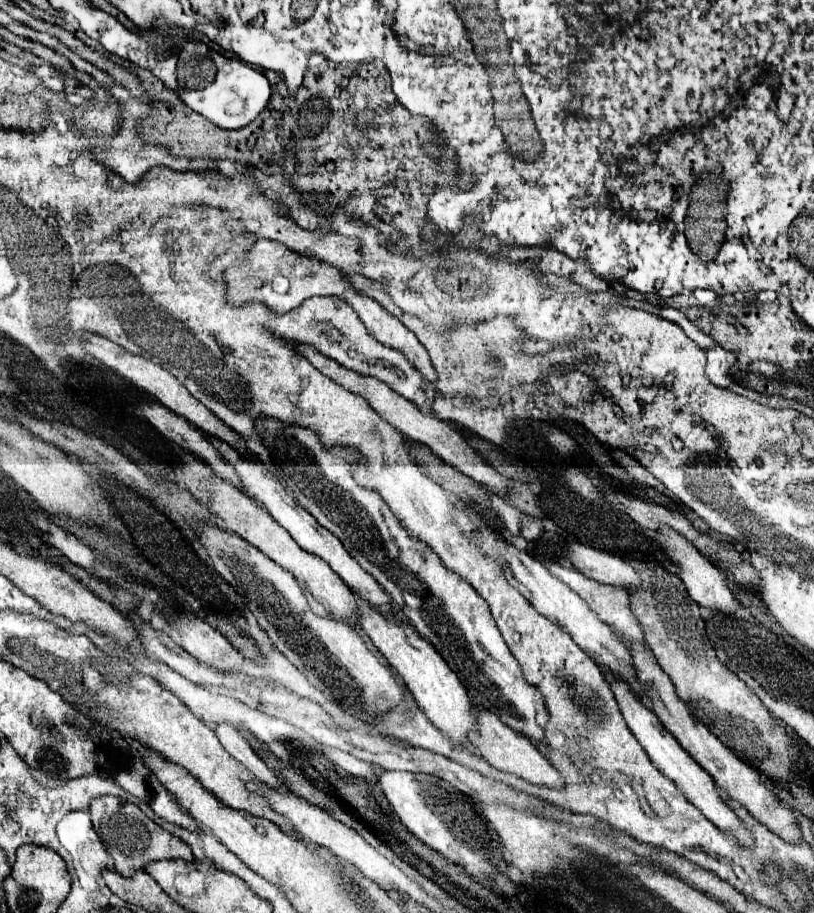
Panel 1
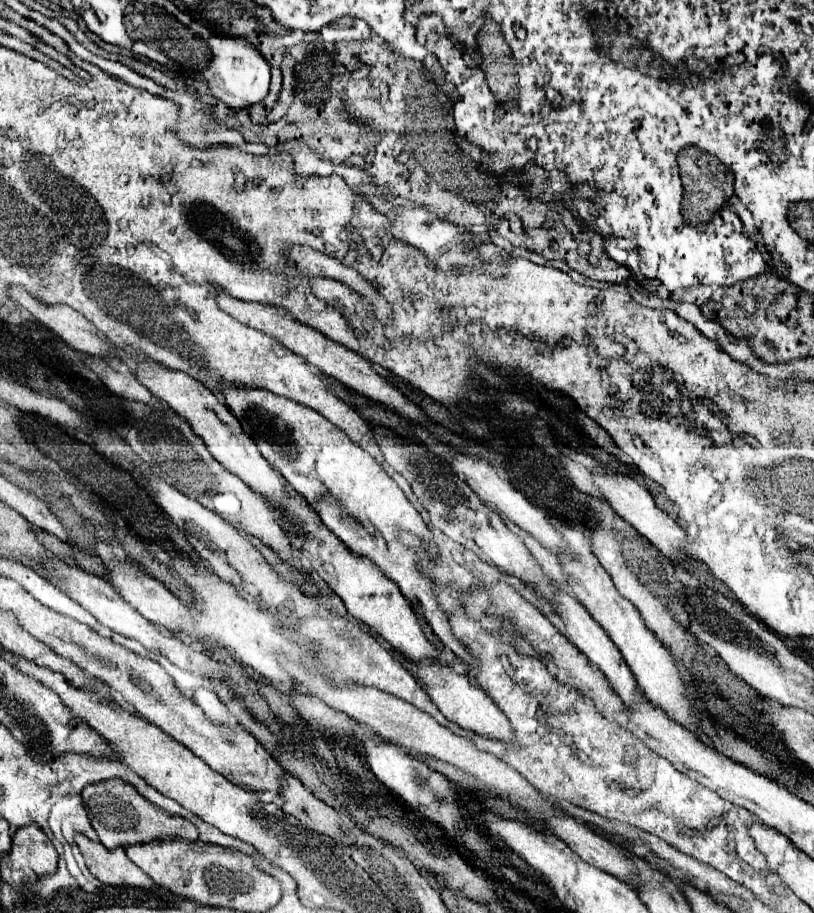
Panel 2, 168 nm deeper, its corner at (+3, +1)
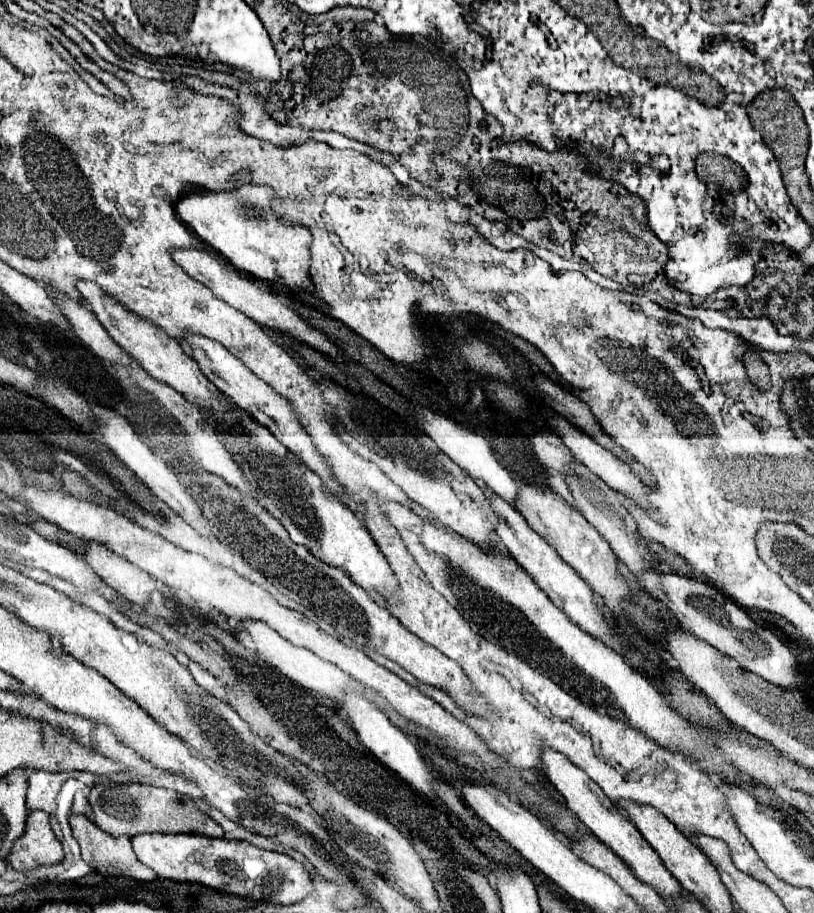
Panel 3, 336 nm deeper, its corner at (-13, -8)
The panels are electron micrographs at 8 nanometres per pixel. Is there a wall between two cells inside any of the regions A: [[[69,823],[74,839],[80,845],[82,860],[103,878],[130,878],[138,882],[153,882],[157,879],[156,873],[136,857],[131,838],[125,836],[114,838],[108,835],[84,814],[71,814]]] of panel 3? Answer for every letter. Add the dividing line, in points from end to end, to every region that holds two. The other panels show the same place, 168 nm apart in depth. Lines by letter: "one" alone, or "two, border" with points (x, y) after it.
A: one

